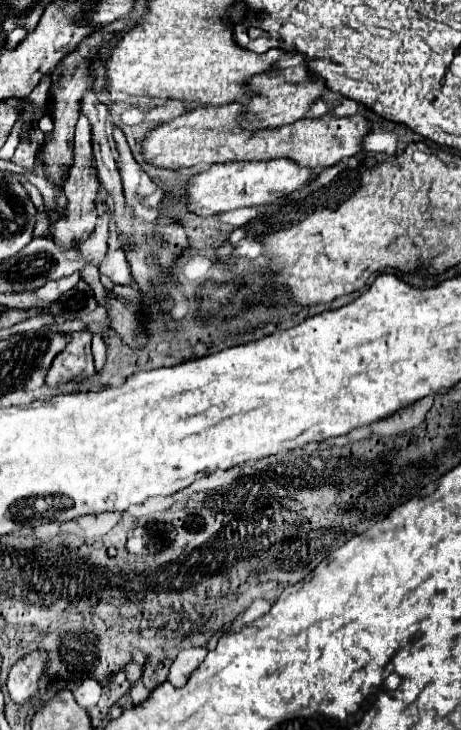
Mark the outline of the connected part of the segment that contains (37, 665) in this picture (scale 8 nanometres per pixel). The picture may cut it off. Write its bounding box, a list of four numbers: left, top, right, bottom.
[6,652,46,704]

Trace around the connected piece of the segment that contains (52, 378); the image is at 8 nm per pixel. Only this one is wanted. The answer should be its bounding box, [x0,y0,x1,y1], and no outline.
[46,332,94,388]

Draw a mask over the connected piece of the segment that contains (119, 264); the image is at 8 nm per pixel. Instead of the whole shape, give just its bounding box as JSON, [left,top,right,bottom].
[98,220,132,286]

